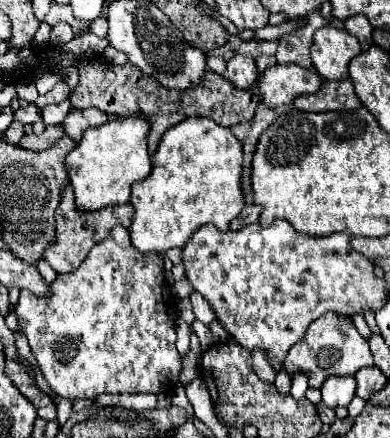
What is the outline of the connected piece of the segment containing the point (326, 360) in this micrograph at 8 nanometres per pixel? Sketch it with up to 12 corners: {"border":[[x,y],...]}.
{"border":[[326,312],[284,360],[310,388],[374,366],[348,316]]}

